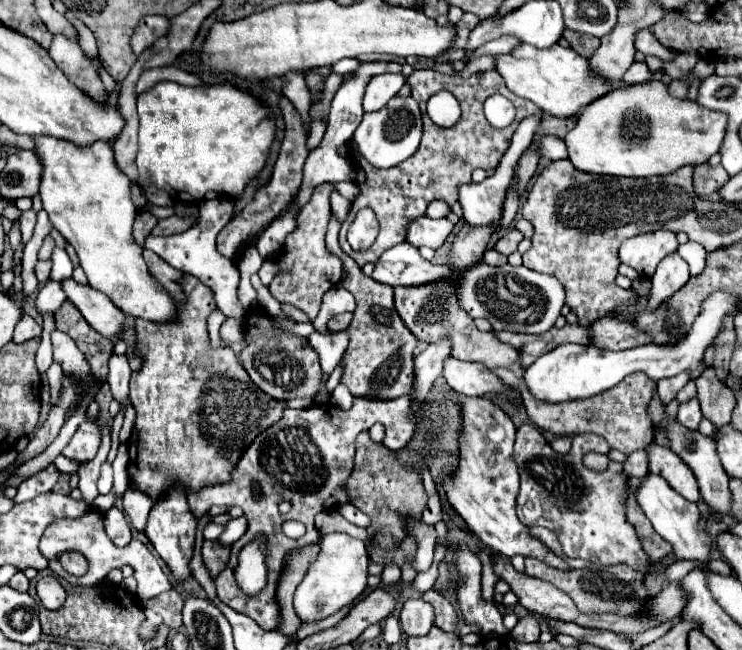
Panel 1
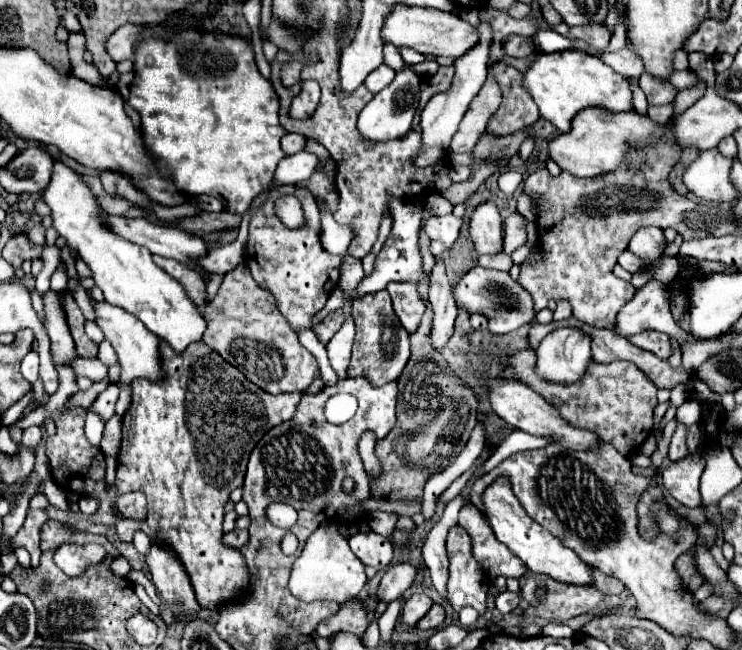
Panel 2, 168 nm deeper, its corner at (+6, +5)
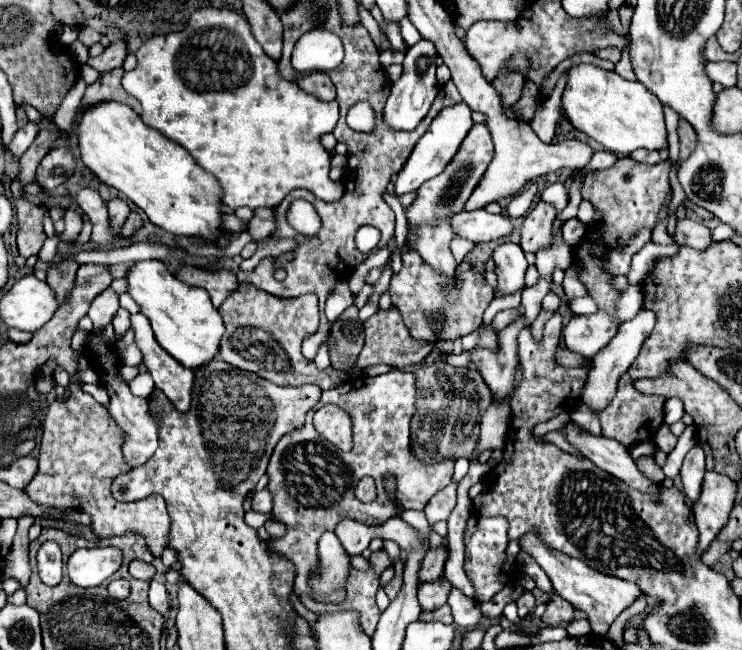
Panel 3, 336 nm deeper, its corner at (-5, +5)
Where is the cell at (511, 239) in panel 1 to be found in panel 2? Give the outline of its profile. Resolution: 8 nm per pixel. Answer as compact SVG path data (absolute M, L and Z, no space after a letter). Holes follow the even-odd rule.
M513 213L513 215L509 215L507 219L505 219L505 233L503 233L503 237L505 237L505 253L507 255L511 255L517 247L521 247L521 245L525 245L527 243L527 227L525 227L525 217L521 217L519 213Z

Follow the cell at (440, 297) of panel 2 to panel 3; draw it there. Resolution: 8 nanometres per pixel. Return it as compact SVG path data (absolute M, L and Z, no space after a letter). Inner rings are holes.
M474 125L470 129L470 133L466 135L466 139L462 141L462 145L460 145L458 153L454 155L454 159L446 165L446 169L440 175L436 175L434 179L428 179L418 189L418 197L406 213L408 227L410 227L408 239L412 241L412 249L418 251L422 255L422 259L436 273L440 273L450 287L456 281L456 267L458 267L454 255L448 249L448 245L454 237L452 227L450 227L450 217L452 217L452 213L462 211L462 205L472 195L474 187L480 183L484 171L488 169L488 165L492 161L492 147L484 145L484 143L492 143L488 127L486 125Z

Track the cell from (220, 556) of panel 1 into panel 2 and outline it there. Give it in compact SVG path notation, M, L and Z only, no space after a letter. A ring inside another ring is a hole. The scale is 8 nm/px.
M233 529L233 531L225 533L223 543L233 547L233 549L241 549L247 543L247 539L249 539L249 531L247 529Z

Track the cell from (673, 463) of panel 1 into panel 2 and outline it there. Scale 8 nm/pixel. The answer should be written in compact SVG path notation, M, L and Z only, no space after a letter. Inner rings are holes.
M689 455L685 461L677 461L677 465L669 465L661 477L665 489L679 501L681 505L693 509L701 507L701 493L699 493L699 479L705 471L705 459L701 455Z

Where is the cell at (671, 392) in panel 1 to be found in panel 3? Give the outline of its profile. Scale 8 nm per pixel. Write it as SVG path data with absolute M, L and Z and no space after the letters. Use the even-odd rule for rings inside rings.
M664 425L664 427L658 429L658 433L654 435L654 443L658 445L658 449L670 453L670 451L674 449L674 445L676 445L676 435L670 431L668 425Z

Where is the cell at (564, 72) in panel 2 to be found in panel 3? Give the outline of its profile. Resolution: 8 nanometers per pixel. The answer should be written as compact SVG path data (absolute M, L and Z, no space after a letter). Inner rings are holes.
M586 63L572 65L566 73L562 109L574 129L596 139L608 151L630 155L638 147L662 149L668 145L664 113L658 97L648 93L640 81L628 81L616 71L606 71Z

